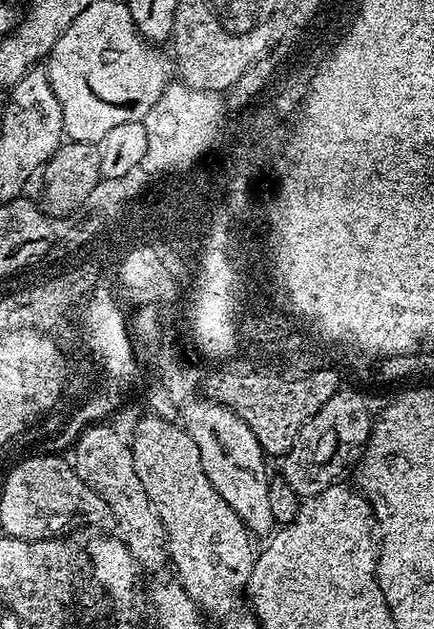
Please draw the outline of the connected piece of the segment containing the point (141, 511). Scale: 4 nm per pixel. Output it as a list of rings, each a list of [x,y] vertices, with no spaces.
[[[104,422],[93,423],[91,427],[87,427],[79,437],[75,440],[70,448],[71,467],[75,468],[78,478],[82,478],[82,482],[86,486],[90,486],[90,490],[94,490],[94,494],[100,500],[101,505],[112,515],[112,520],[116,523],[114,529],[115,535],[130,550],[130,558],[136,563],[137,569],[148,572],[156,572],[160,567],[169,563],[168,545],[164,542],[164,527],[158,518],[158,514],[152,508],[150,498],[146,494],[146,490],[142,490],[142,481],[138,479],[138,474],[134,470],[134,462],[132,461],[132,449],[112,428],[107,428]]]

